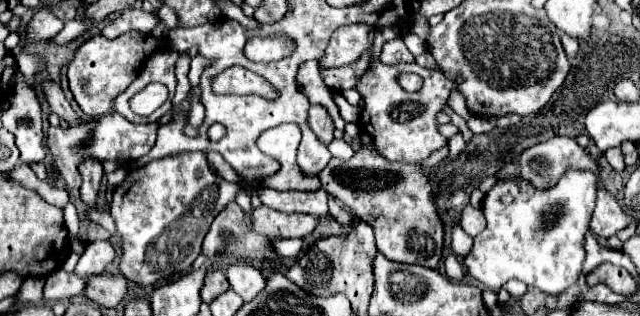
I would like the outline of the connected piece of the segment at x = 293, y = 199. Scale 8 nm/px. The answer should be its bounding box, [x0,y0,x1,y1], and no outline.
[261,188,329,216]

